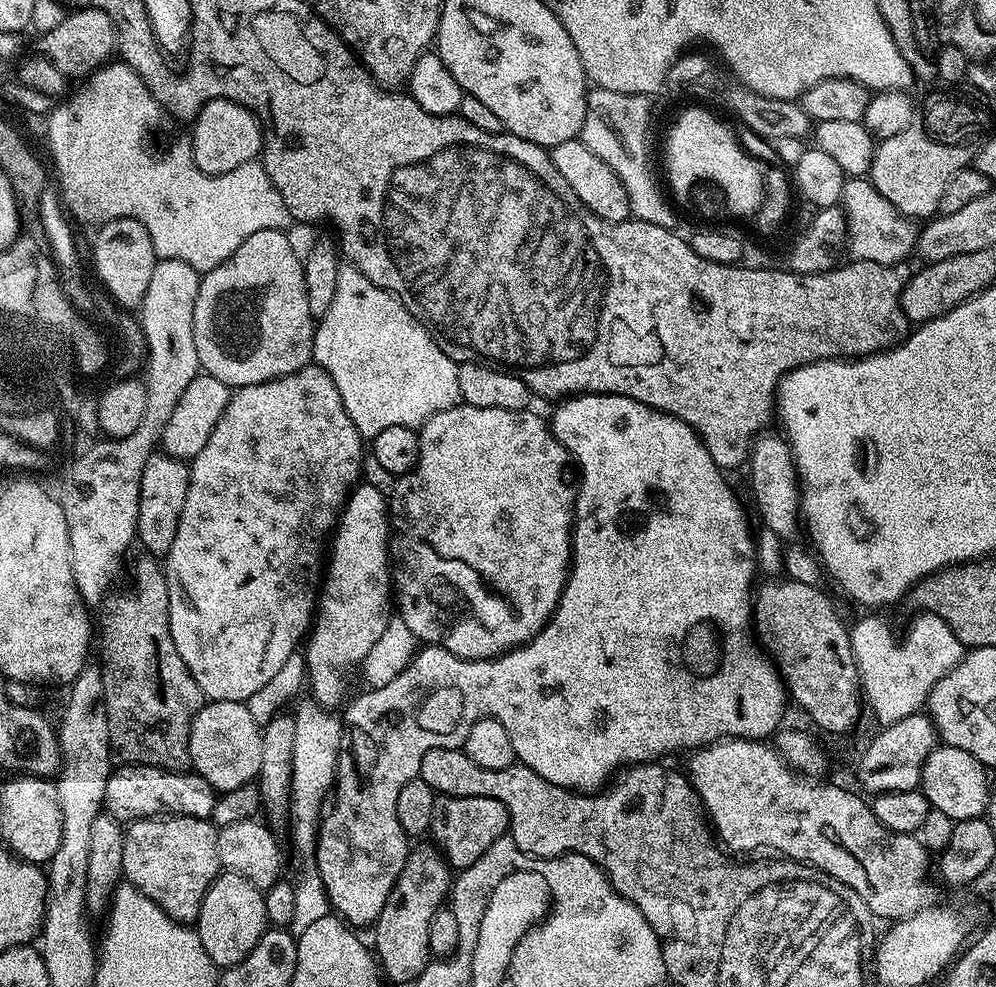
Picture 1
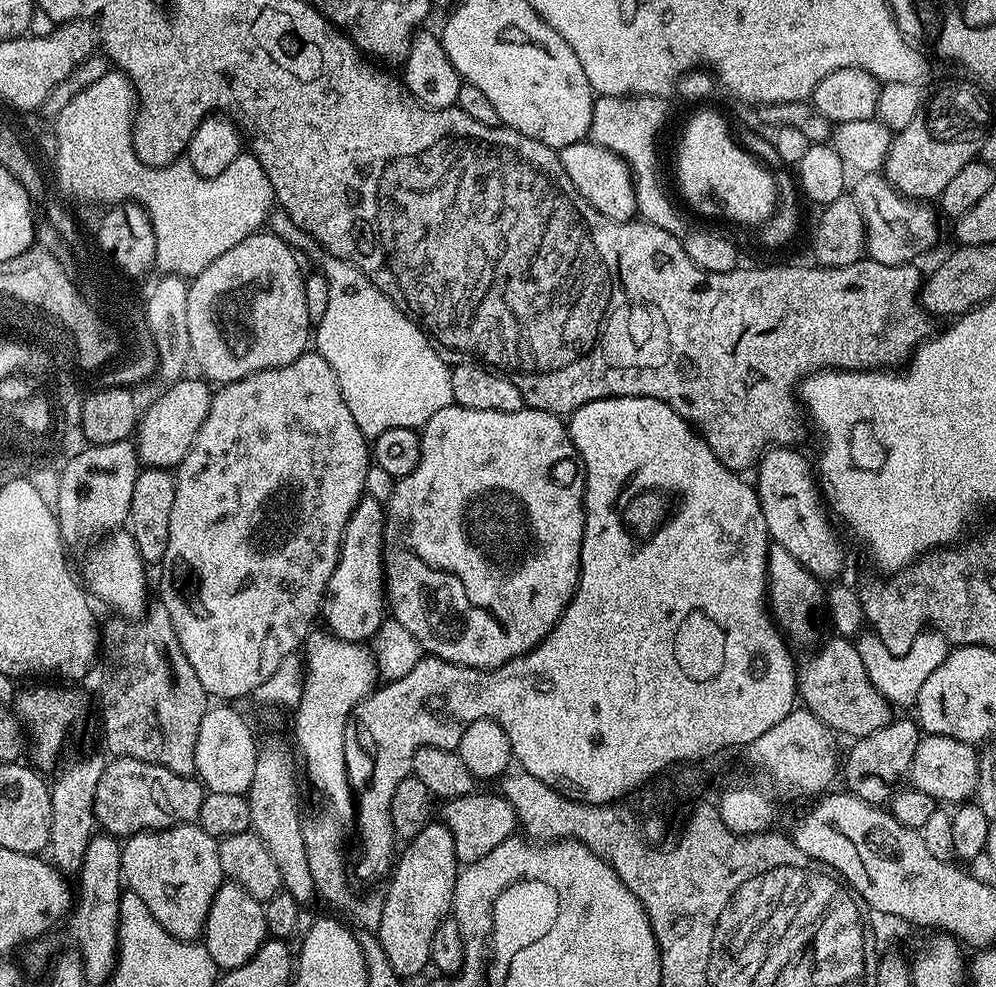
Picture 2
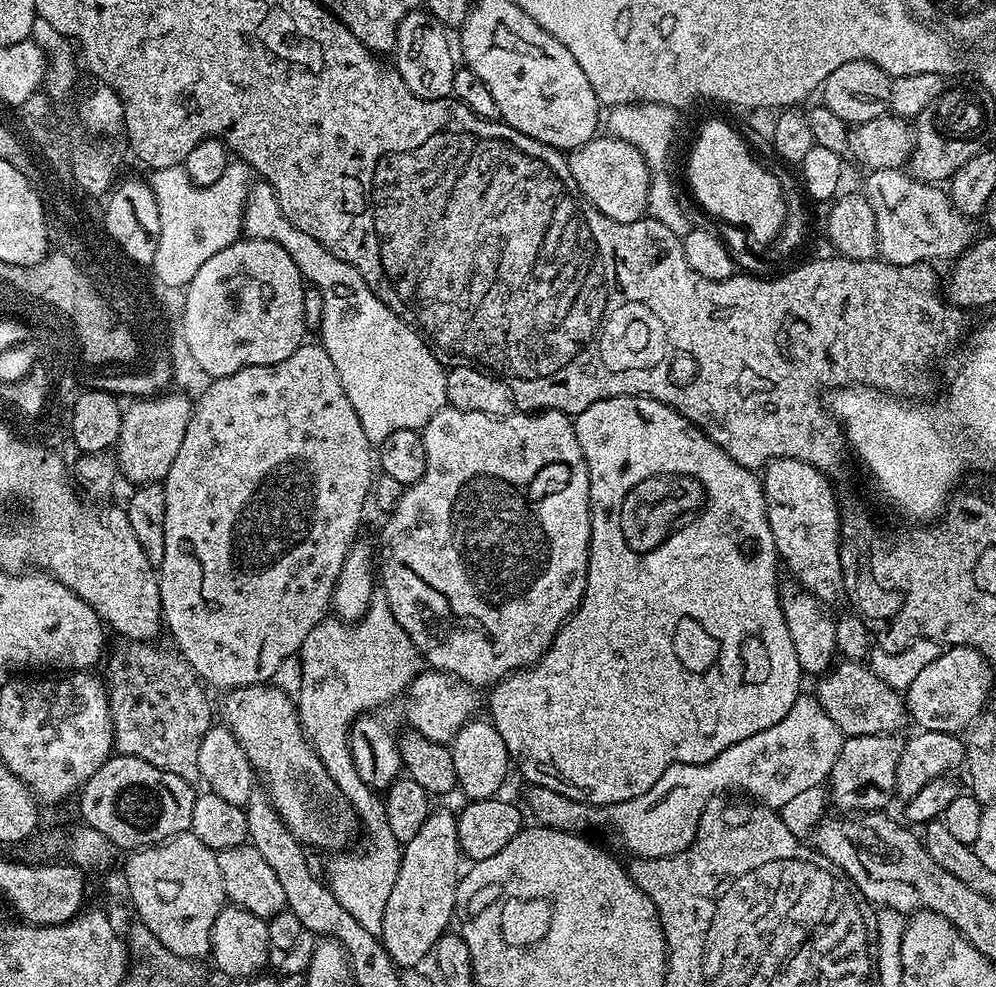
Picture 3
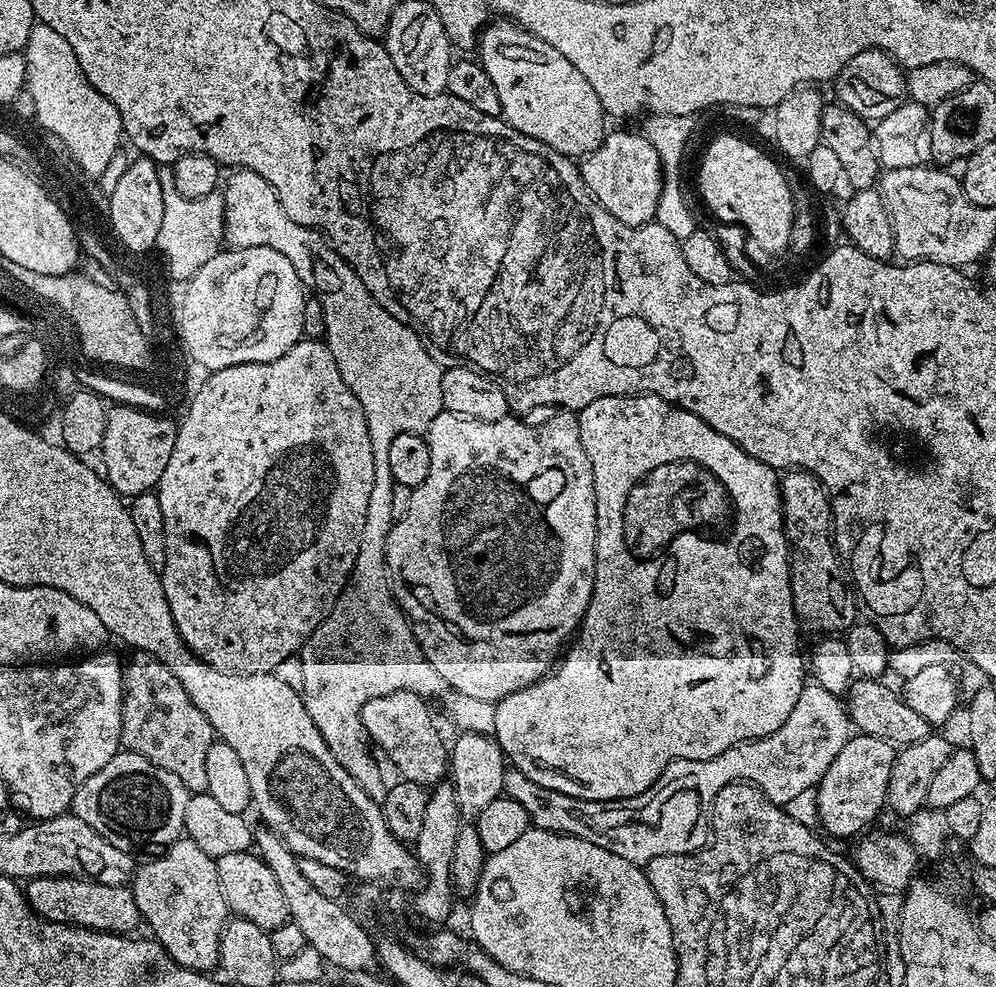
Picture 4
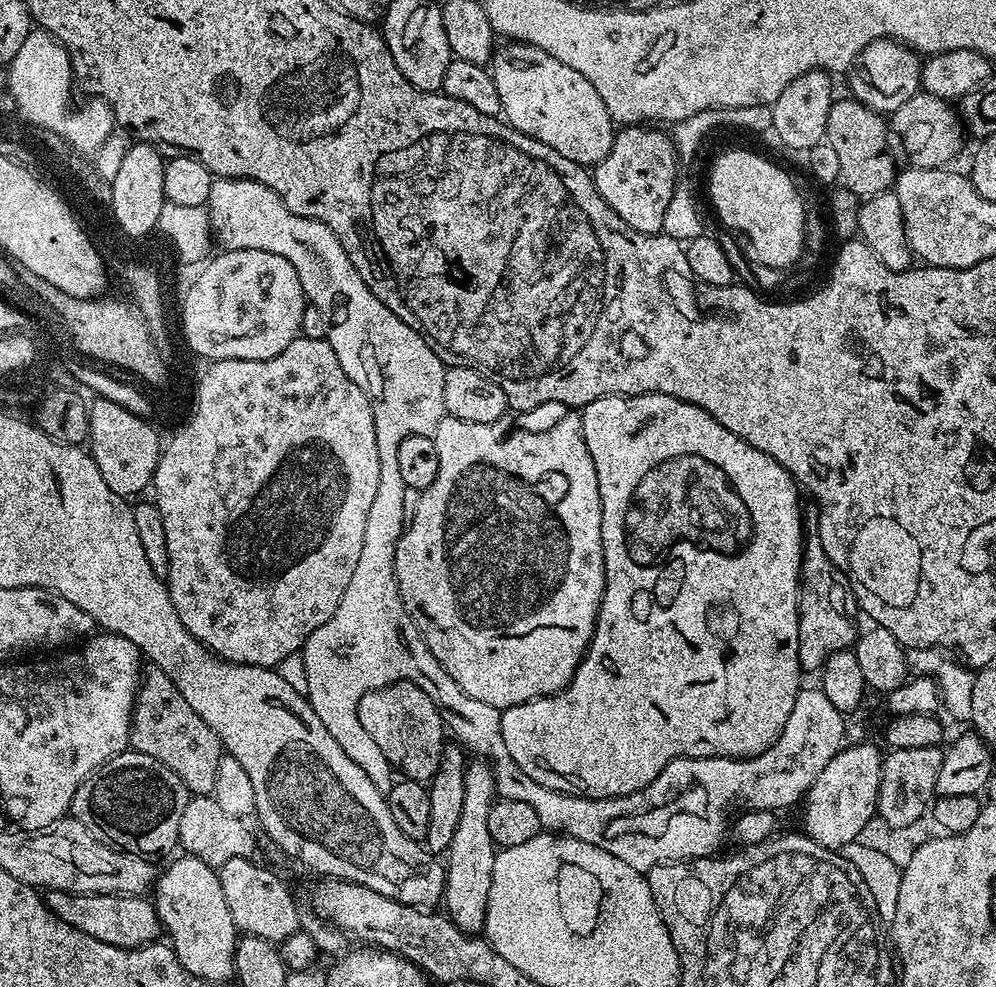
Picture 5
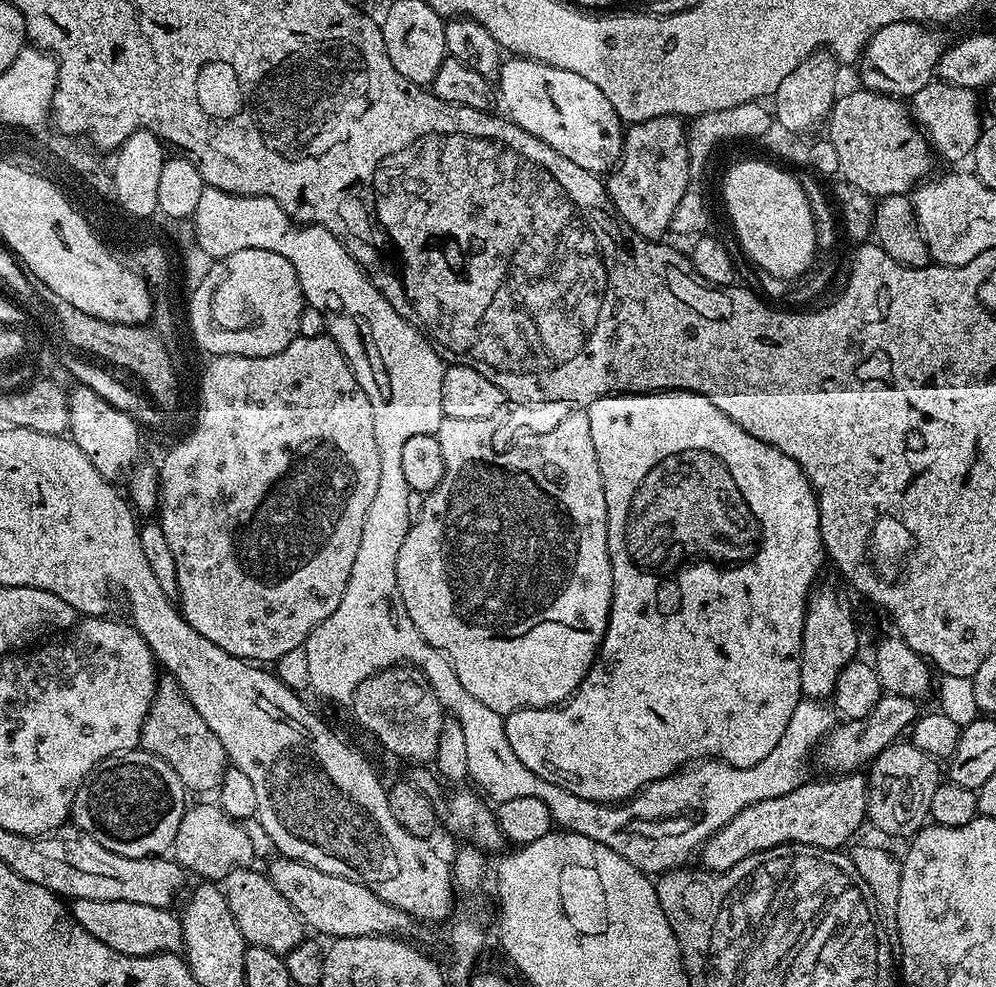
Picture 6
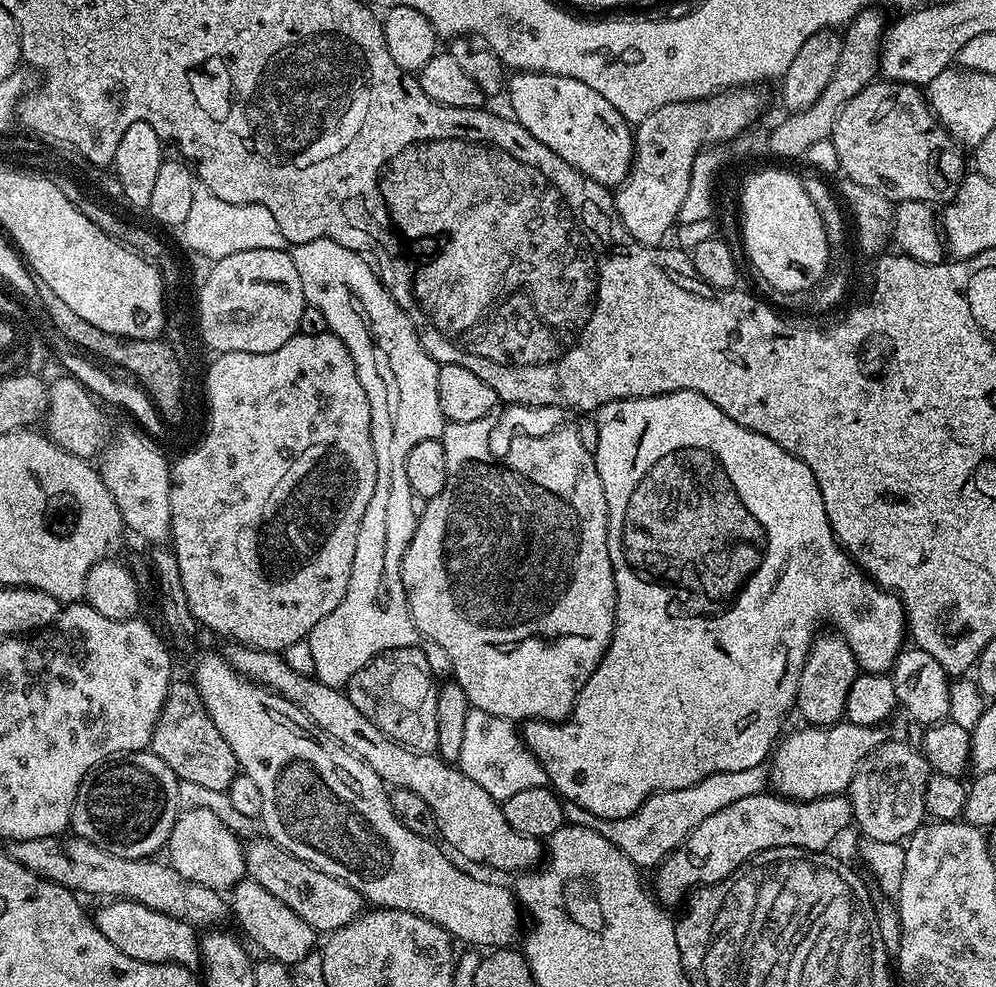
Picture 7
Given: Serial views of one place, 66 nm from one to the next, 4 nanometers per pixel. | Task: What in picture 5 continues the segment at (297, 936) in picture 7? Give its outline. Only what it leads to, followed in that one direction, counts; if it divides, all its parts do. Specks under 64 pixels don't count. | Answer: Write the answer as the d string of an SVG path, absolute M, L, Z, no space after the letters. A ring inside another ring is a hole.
M239 856L219 865L222 895L226 898L226 907L230 909L230 918L236 929L249 936L279 942L301 931L302 912L296 909L291 890L270 869L256 862L247 856Z

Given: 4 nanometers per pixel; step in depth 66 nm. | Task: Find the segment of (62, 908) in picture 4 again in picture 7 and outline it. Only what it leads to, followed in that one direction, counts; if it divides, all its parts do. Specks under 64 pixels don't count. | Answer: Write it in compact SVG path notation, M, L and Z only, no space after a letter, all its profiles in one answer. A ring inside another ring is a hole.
M116 898L105 904L108 904L105 908L94 912L95 924L114 946L118 946L118 950L122 950L122 954L130 954L130 958L138 958L138 962L147 964L180 964L190 969L201 963L200 936L185 920L170 918L133 900Z

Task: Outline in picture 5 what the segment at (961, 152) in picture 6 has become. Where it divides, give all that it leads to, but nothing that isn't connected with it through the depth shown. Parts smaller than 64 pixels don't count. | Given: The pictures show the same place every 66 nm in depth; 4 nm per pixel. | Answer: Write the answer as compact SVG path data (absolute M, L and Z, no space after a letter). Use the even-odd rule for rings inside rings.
M915 92L907 102L902 102L898 110L891 113L890 132L893 137L904 140L909 148L908 156L911 167L943 168L951 165L951 160L960 152L966 141L966 132L957 109L949 101L925 92Z

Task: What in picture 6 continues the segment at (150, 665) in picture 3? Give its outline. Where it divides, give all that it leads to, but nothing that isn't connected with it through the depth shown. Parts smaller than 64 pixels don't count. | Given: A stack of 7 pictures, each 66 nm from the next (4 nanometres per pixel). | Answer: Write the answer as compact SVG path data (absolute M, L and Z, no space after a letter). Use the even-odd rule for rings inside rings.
M167 674L159 677L146 722L142 726L139 747L162 758L162 762L166 762L166 766L178 774L189 793L215 793L230 767L226 750L222 742L218 742L218 734L214 734L214 730L202 722L202 714L194 710L190 698L186 698L179 684Z

